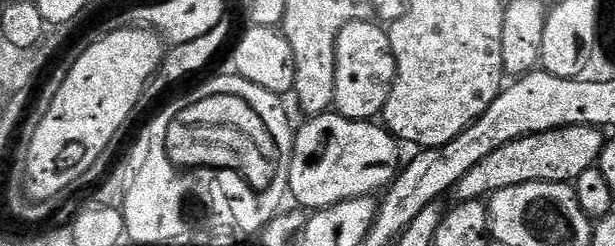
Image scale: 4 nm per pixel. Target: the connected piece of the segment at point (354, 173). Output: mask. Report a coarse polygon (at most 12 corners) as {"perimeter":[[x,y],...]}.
{"perimeter":[[335,111],[292,139],[288,191],[308,211],[396,180],[383,124]]}

